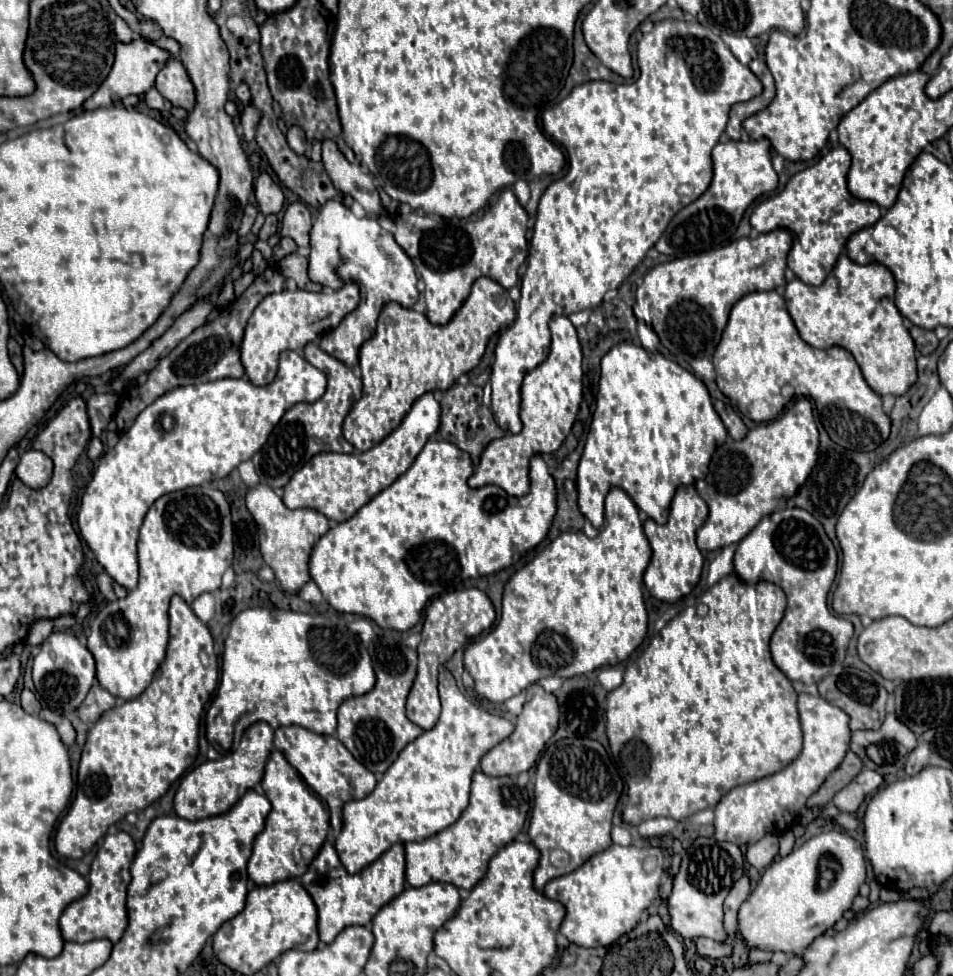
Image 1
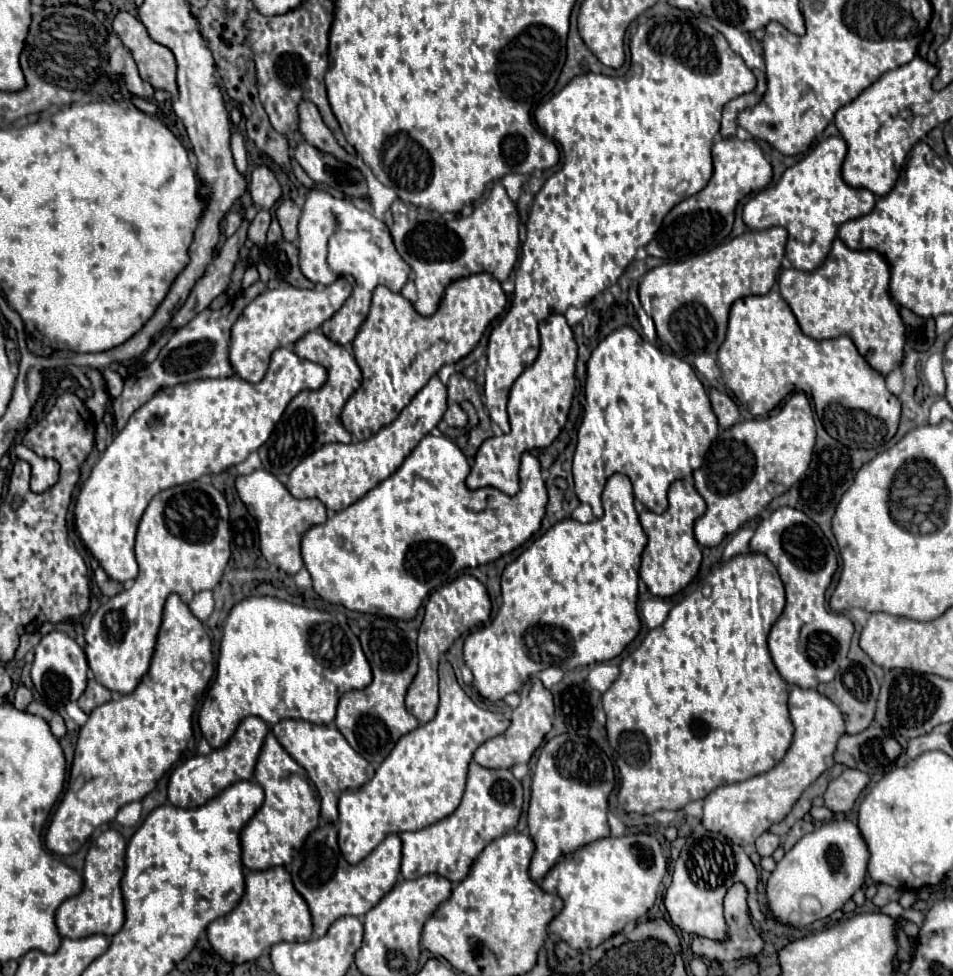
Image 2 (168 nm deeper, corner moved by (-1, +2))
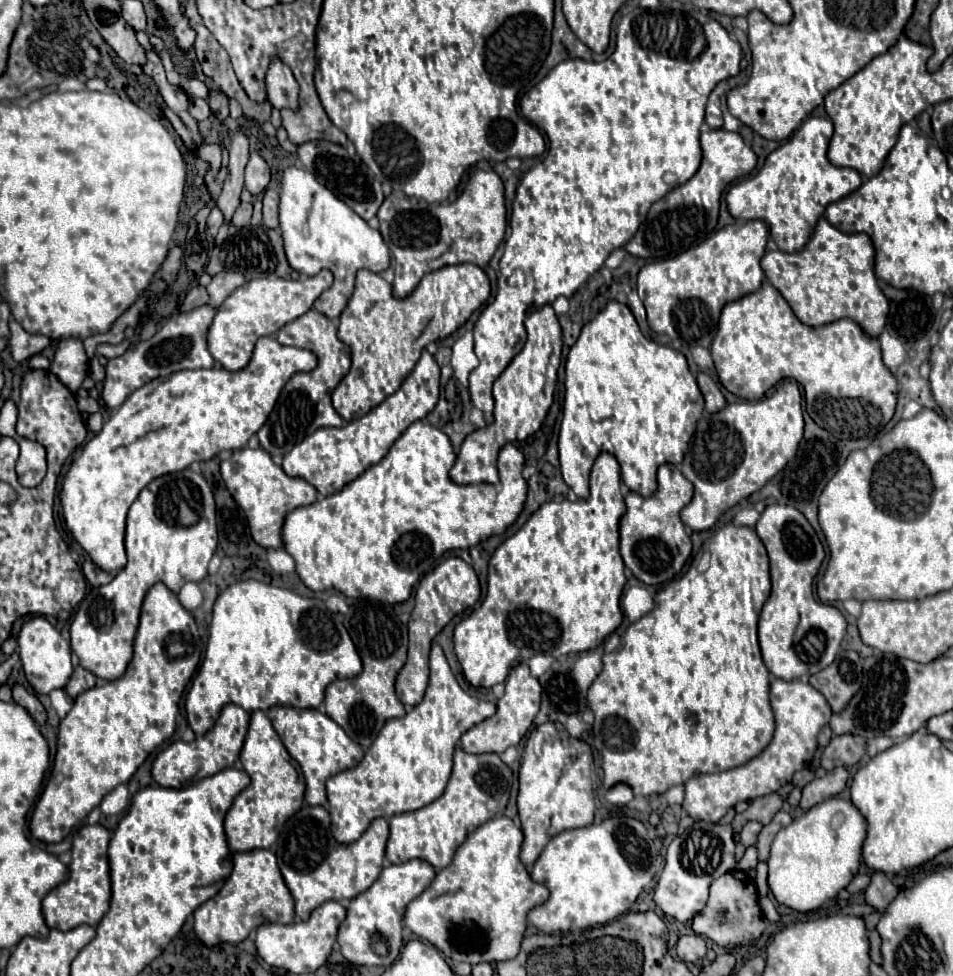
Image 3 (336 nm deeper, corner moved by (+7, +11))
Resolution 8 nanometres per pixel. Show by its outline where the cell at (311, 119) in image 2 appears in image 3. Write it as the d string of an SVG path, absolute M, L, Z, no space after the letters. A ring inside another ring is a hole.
M279 60L271 62L271 68L267 72L267 96L273 108L283 110L297 110L299 106L299 84L285 64L279 64Z

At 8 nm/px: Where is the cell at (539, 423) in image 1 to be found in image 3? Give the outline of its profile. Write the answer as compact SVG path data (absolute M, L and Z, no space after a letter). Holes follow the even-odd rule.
M545 304L539 310L531 312L525 320L527 328L527 342L523 350L511 360L511 364L503 370L503 374L493 384L493 398L495 398L495 422L487 428L471 432L457 456L455 466L451 468L449 476L457 484L499 484L499 468L497 468L497 454L507 442L525 440L535 434L545 416L549 406L553 404L553 392L557 384L557 370L561 364L561 326L557 320L555 310Z

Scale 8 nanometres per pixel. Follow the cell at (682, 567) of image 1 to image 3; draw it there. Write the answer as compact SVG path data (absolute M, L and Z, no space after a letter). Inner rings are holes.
M671 464L659 466L657 480L659 480L659 488L657 488L657 492L653 496L643 498L643 496L639 496L635 492L629 492L625 496L627 512L621 518L621 546L619 548L621 548L623 562L635 574L635 578L641 580L647 586L659 586L659 584L665 584L665 582L673 580L683 570L685 562L691 556L691 538L685 532L685 526L683 526L681 518L679 518L679 512L681 512L681 508L685 508L691 502L693 484L679 472L677 466L671 466Z

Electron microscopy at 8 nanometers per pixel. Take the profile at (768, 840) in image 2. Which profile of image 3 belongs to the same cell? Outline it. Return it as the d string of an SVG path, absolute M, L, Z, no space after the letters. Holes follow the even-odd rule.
M747 822L745 828L741 830L741 844L745 844L745 846L755 846L761 828L763 828L763 826L761 826L759 822Z

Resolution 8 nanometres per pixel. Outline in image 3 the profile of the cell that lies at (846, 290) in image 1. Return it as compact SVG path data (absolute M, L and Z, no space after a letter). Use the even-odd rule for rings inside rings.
M825 218L817 222L813 238L801 252L767 252L761 268L769 282L783 294L795 316L807 326L831 324L839 318L855 320L861 330L879 338L889 312L889 302L875 278L875 248L867 234L843 234Z

